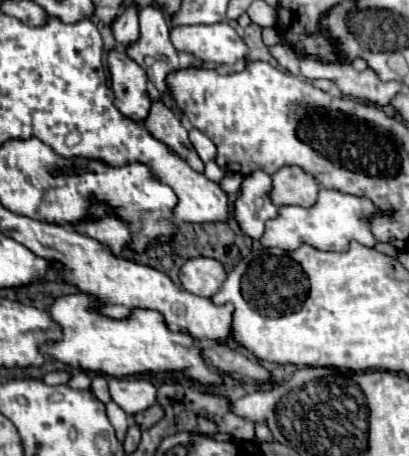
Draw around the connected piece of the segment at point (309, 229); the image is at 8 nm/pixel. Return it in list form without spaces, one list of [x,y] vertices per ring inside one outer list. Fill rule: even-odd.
[[[322,188],[318,192],[318,200],[312,208],[300,208],[300,206],[282,206],[278,210],[278,218],[270,220],[266,224],[266,232],[260,240],[266,248],[282,248],[286,252],[294,252],[302,244],[308,244],[322,252],[346,252],[350,240],[356,240],[368,248],[376,244],[376,238],[370,232],[368,216],[376,212],[374,204],[370,200],[348,196],[342,192],[336,192],[332,188]]]

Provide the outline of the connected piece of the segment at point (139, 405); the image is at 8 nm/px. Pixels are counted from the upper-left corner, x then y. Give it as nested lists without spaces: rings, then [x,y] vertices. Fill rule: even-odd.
[[[110,378],[110,396],[132,416],[156,402],[156,386],[144,378]]]

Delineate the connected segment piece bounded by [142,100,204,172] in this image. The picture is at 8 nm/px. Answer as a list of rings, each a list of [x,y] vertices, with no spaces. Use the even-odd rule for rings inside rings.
[[[162,100],[152,102],[150,112],[142,120],[142,124],[154,138],[168,144],[170,150],[174,150],[182,160],[186,160],[192,170],[196,172],[204,170],[200,156],[196,154],[196,150],[188,140],[188,130],[182,126],[180,118],[176,118],[176,114]]]

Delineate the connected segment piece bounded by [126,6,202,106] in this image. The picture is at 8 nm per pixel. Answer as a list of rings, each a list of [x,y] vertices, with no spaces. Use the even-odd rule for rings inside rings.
[[[146,6],[146,8],[142,8],[142,10],[138,12],[138,16],[140,16],[140,36],[138,36],[136,42],[132,42],[130,46],[126,46],[126,54],[128,54],[136,64],[140,64],[140,66],[146,70],[148,78],[150,78],[150,80],[154,82],[154,86],[160,90],[162,100],[172,106],[172,102],[170,102],[170,98],[168,98],[168,94],[166,94],[166,90],[168,90],[168,88],[166,88],[166,82],[164,82],[164,80],[166,80],[166,74],[172,72],[172,70],[188,68],[188,66],[202,66],[202,62],[196,60],[196,58],[190,56],[190,54],[178,52],[178,50],[172,46],[170,36],[168,36],[170,26],[166,24],[164,14],[162,14],[160,8],[156,8],[156,6]]]

